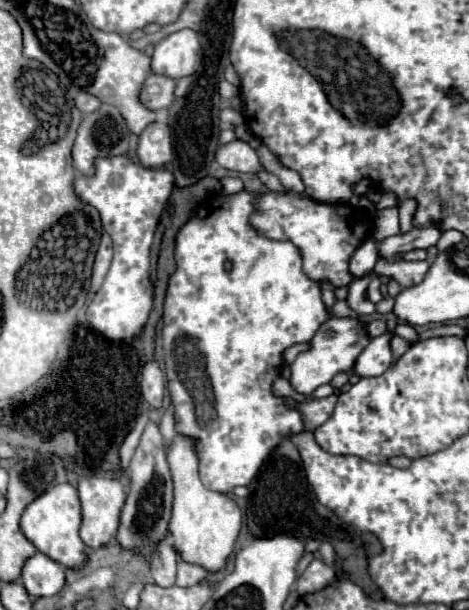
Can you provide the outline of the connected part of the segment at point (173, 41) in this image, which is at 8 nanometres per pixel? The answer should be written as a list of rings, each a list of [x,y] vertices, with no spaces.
[[[179,30],[155,46],[151,56],[151,70],[159,76],[179,80],[195,74],[195,56],[199,38],[193,30]]]

